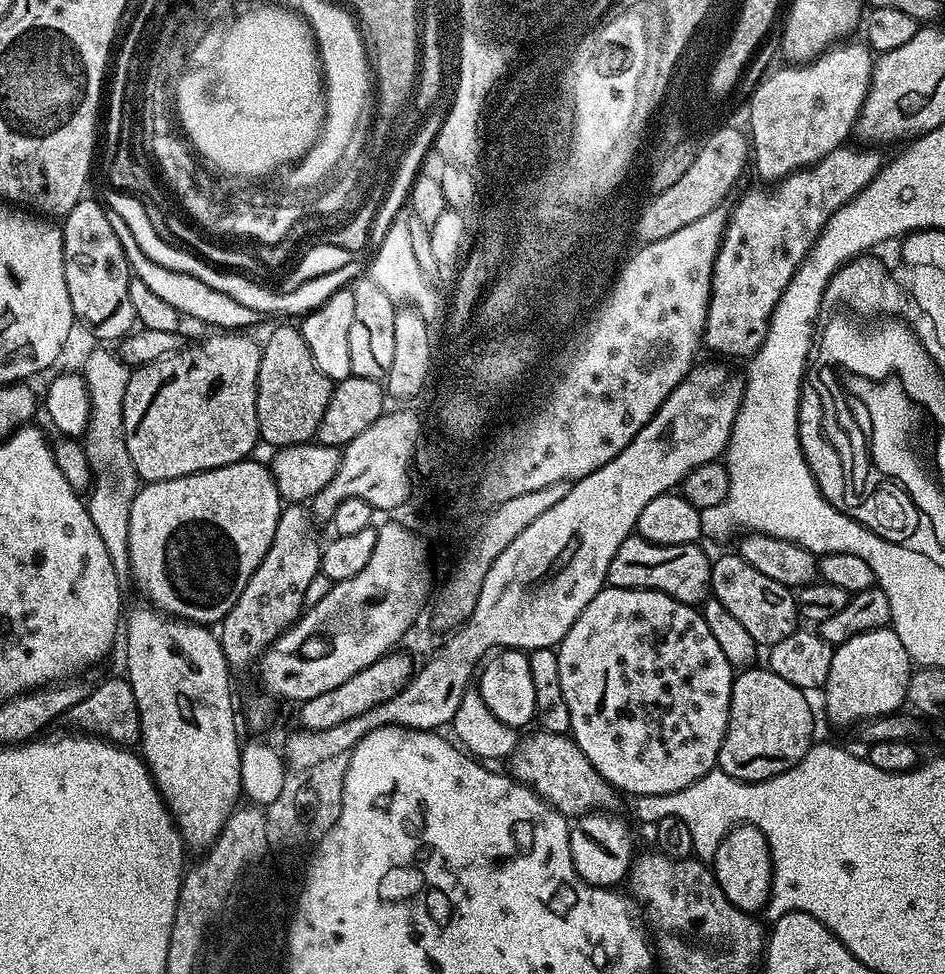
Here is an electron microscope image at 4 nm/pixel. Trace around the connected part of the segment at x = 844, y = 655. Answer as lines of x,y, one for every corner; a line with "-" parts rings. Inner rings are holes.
891,627
858,632
832,653
828,683
822,688
824,708
840,728
859,720
875,721
899,713
908,700
908,684
913,671
914,662
908,656
906,646
902,646
902,638
898,638

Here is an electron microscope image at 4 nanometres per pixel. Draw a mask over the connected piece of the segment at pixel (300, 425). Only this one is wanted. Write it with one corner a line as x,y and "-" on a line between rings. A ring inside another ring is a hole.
280,324
268,336
268,341
263,341
260,350
260,365
258,366
258,382
256,383
256,405
258,406
258,426
260,427
260,440
263,443
272,444
271,446
283,446
285,444
299,444
301,442
308,442
315,437
318,426
322,422
326,414
326,408
332,398
334,391
334,381
332,381
324,371
318,367
315,358
312,356
312,350
308,345
301,329
295,324

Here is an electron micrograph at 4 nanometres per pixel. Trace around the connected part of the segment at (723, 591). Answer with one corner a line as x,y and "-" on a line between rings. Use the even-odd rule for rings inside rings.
739,554
716,556
711,566
711,595
746,626
747,633
758,645
777,644
782,642
782,638
797,631
796,619
801,619
802,612
798,607
797,593
793,589
774,578
766,578
762,570
750,566

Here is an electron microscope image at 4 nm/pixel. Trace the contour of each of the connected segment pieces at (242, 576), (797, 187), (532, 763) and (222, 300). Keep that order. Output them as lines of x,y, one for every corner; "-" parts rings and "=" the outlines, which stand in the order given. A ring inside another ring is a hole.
245,458
214,470
145,483
133,495
129,514
131,579
148,595
153,609
205,626
219,625
242,598
242,590
266,558
276,537
282,511
280,492
271,471
256,458
=
849,146
835,148
811,168
801,170
777,185
777,192
767,196
764,192
748,193
730,216
724,245
716,259
716,274
712,281
712,302
708,308
708,325
704,328
703,343
713,348
713,353
724,358
744,356
751,358
768,333
768,323
786,286
794,278
802,261
812,250
824,224
846,202
857,196
882,167
879,151
858,152
=
547,730
532,732
528,737
521,739
510,755
512,769
510,775
513,780
526,788
531,788
541,800
547,800
551,807
569,818
579,818
589,814
599,813
601,810
612,810
616,804
617,789
606,779
602,773
586,758
586,754
576,745
571,735
554,733
=
111,211
107,215
111,229
118,236
122,250
125,251
125,256
135,279
144,282
162,302
168,302
174,310
180,312
181,317
188,319
189,316
192,320
201,320
204,324
213,324
216,330
244,330
247,329
244,328
247,324
252,324
255,320
258,320
258,313
254,310
242,306
239,302
234,302
234,299
227,297
226,294
212,290
210,286
206,286
205,282
200,282
198,278
187,276
186,273
176,273
164,266
158,266
157,262
152,262
138,246
137,239
130,234
125,219

